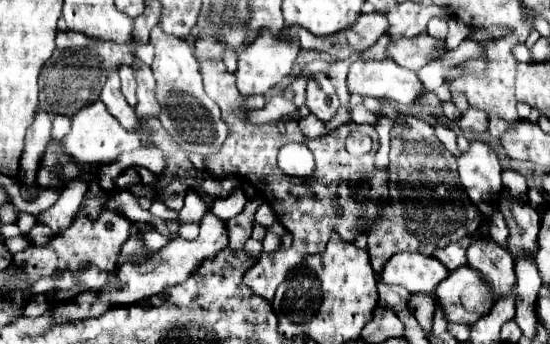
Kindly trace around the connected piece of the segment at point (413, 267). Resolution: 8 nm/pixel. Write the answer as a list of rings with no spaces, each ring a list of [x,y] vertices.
[[[399,253],[383,267],[377,279],[379,283],[387,285],[401,285],[411,293],[431,293],[447,275],[447,267],[435,257],[425,257],[419,253]]]

